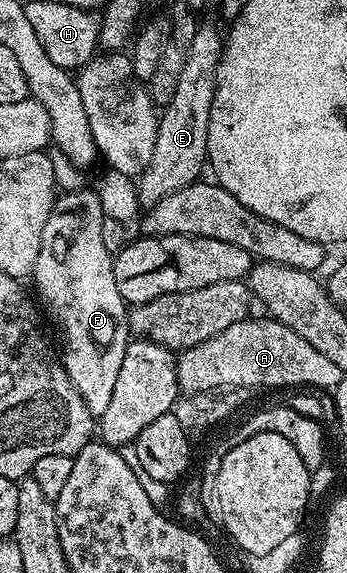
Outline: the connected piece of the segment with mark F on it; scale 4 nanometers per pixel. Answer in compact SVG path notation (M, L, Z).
M80 190L76 192L66 192L58 195L53 202L53 209L47 218L47 226L43 226L43 242L39 246L39 258L35 262L31 273L31 280L37 283L37 292L45 299L45 304L49 307L49 312L55 319L61 323L61 332L65 335L65 356L63 352L63 363L67 374L71 378L71 382L79 394L83 398L89 411L93 413L94 417L100 418L103 410L107 410L107 402L111 402L111 394L115 390L115 378L119 374L119 366L123 362L123 354L125 353L125 345L131 339L129 331L129 321L127 319L127 305L125 300L119 294L119 286L115 286L115 274L113 273L113 257L114 253L107 250L107 246L103 246L103 241L100 233L100 228L103 227L103 218L105 214L100 208L100 198L96 191Z

